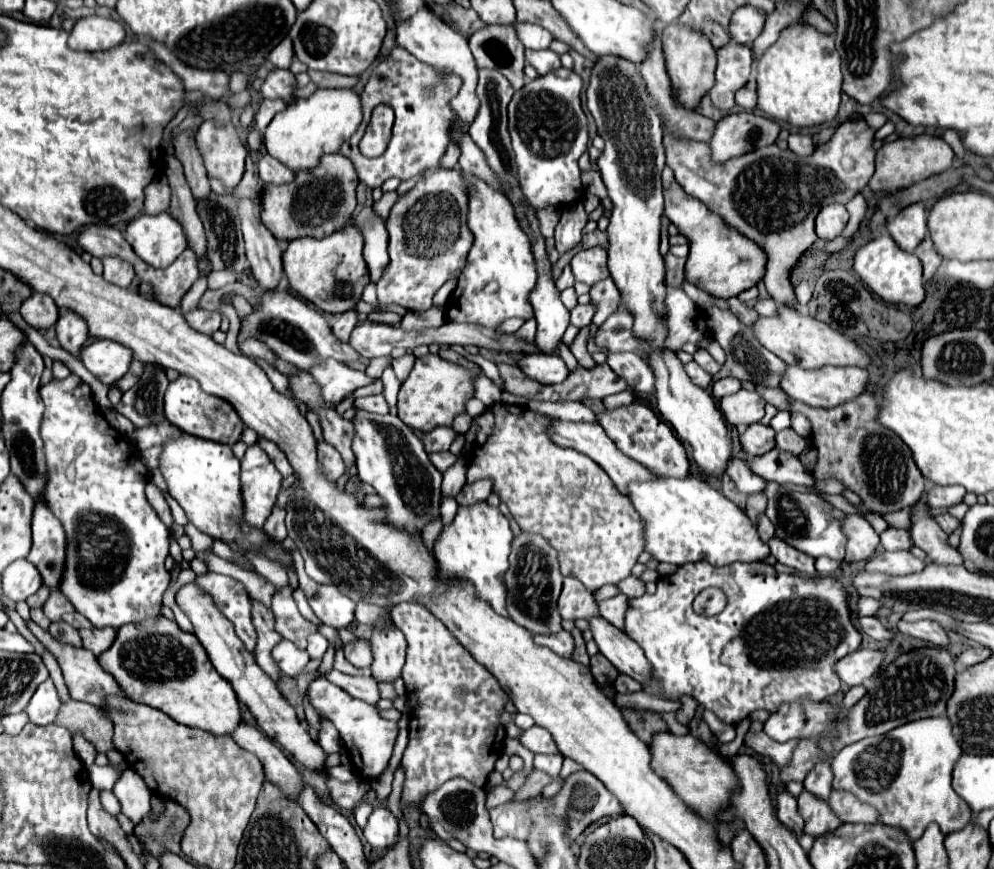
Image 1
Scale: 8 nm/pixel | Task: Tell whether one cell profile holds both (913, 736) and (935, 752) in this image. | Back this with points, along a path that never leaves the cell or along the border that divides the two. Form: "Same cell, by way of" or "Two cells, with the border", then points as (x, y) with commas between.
Same cell, by way of (924, 744)

